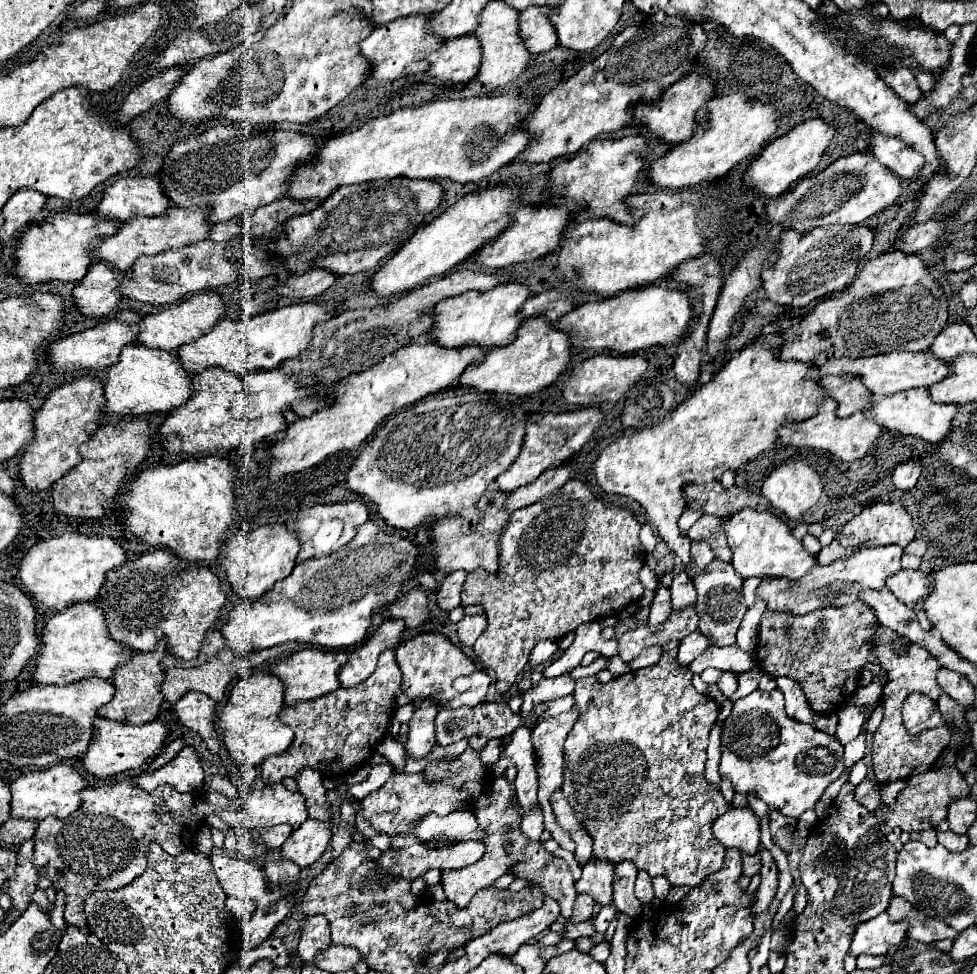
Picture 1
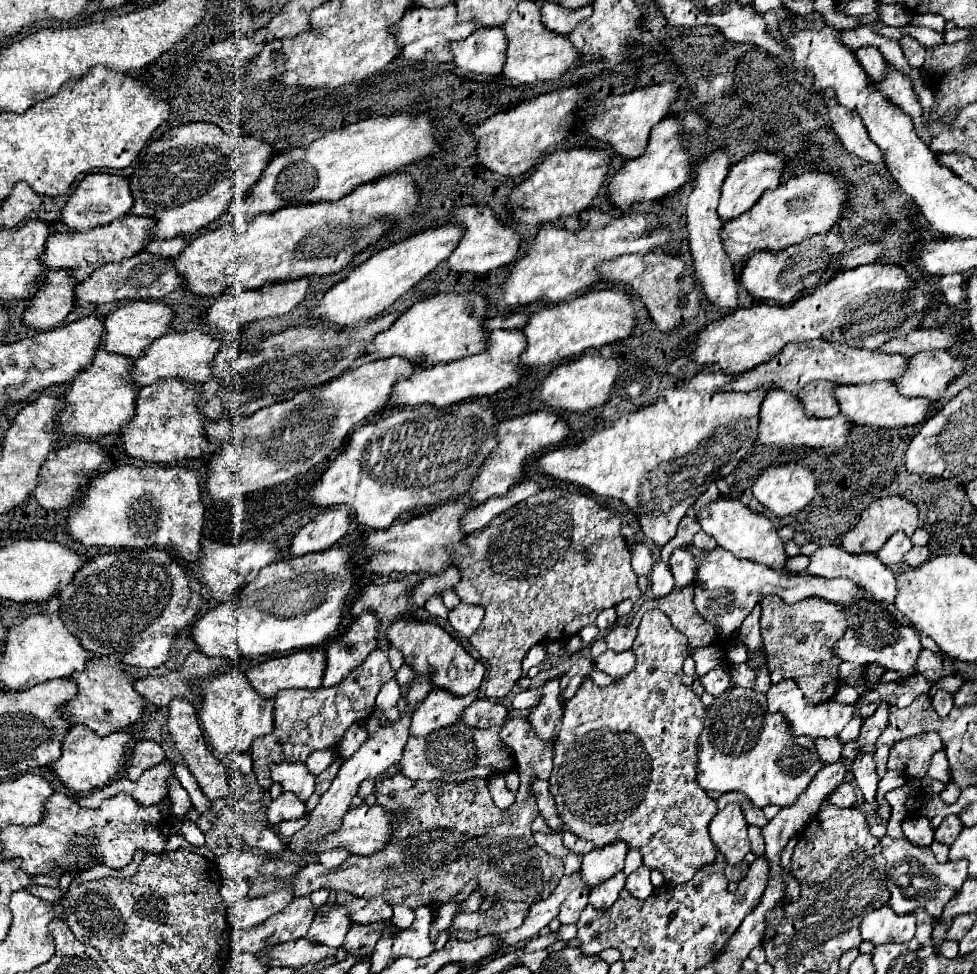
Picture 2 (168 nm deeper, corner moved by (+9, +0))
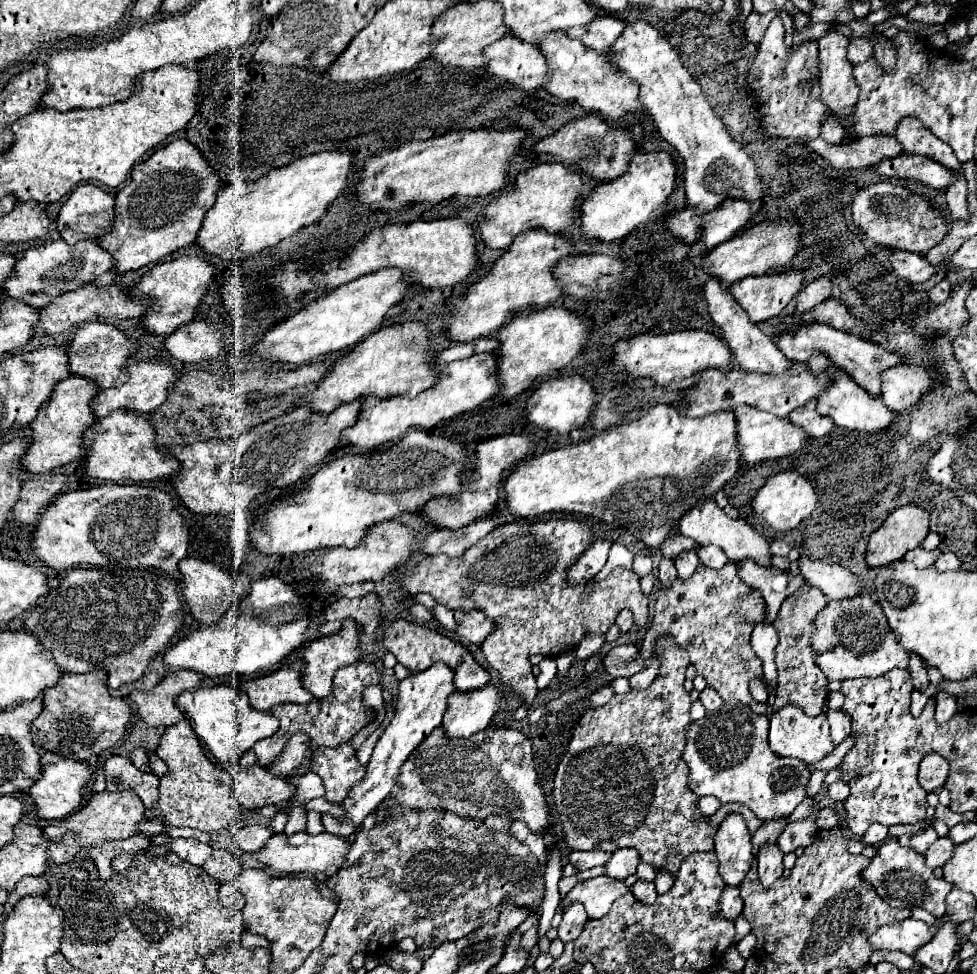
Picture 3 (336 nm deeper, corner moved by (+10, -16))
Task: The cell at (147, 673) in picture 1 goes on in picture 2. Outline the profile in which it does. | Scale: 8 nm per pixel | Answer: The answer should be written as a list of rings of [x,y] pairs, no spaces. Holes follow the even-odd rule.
[[[119,656],[91,658],[87,666],[81,672],[71,674],[71,678],[77,682],[79,692],[61,708],[63,720],[69,722],[69,726],[85,724],[99,736],[107,736],[111,732],[121,732],[121,728],[131,726],[141,716],[143,698],[135,692],[133,688],[135,678],[123,670]]]

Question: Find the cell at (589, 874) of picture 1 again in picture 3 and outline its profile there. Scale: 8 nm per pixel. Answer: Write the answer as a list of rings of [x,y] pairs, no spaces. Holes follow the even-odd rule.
[[[624,848],[624,850],[616,850],[608,864],[604,864],[604,874],[612,876],[614,880],[626,880],[630,874],[636,872],[636,866],[640,862],[640,856],[634,848]]]

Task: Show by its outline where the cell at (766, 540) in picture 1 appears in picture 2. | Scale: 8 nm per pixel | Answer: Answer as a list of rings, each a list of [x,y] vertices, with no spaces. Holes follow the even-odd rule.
[[[721,496],[697,514],[697,522],[703,532],[711,534],[723,550],[729,550],[737,558],[759,562],[759,564],[765,564],[773,570],[783,570],[787,554],[785,554],[783,542],[781,542],[775,526],[771,524],[771,520],[765,514],[757,514],[757,512],[749,510],[739,500],[731,500],[731,498]]]

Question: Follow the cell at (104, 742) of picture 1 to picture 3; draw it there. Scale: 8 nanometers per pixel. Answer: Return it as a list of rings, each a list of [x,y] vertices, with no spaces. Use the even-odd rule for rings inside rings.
[[[44,752],[42,754],[42,776],[40,780],[36,780],[30,788],[30,796],[34,798],[34,806],[36,810],[30,812],[30,816],[42,818],[42,820],[52,820],[52,818],[64,818],[68,814],[72,814],[78,806],[82,806],[90,794],[90,766],[86,762],[80,762],[76,756],[72,756],[72,752],[66,754],[58,754],[58,752]]]

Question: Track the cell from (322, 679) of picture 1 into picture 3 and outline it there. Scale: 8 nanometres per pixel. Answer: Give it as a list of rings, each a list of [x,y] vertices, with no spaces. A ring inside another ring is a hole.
[[[294,658],[288,660],[290,664],[280,666],[276,672],[260,678],[252,678],[244,682],[244,692],[250,698],[252,708],[256,710],[270,710],[276,704],[308,704],[314,700],[314,696],[304,688],[302,684],[302,670],[304,660]]]

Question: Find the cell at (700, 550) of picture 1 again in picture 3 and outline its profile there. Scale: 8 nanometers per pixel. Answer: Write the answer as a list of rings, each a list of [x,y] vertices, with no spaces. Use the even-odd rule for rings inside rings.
[[[716,546],[698,548],[698,558],[700,558],[700,564],[704,564],[708,568],[722,568],[728,562],[724,552],[720,548],[716,548]]]

